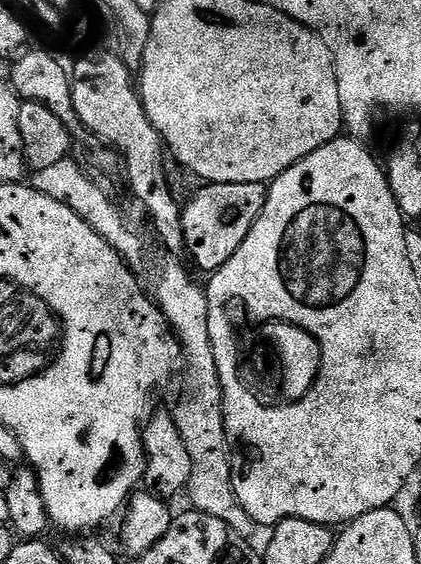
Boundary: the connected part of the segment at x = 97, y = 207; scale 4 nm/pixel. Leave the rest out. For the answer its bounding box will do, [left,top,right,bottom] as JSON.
[31,159,256,536]

